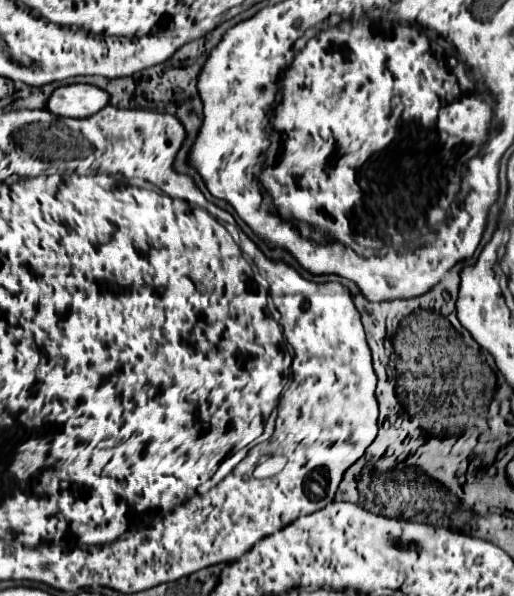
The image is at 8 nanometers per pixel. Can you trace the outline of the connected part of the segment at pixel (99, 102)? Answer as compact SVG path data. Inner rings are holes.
M72 84L62 86L52 92L46 102L48 112L66 118L86 118L102 110L110 102L110 96L90 84Z

